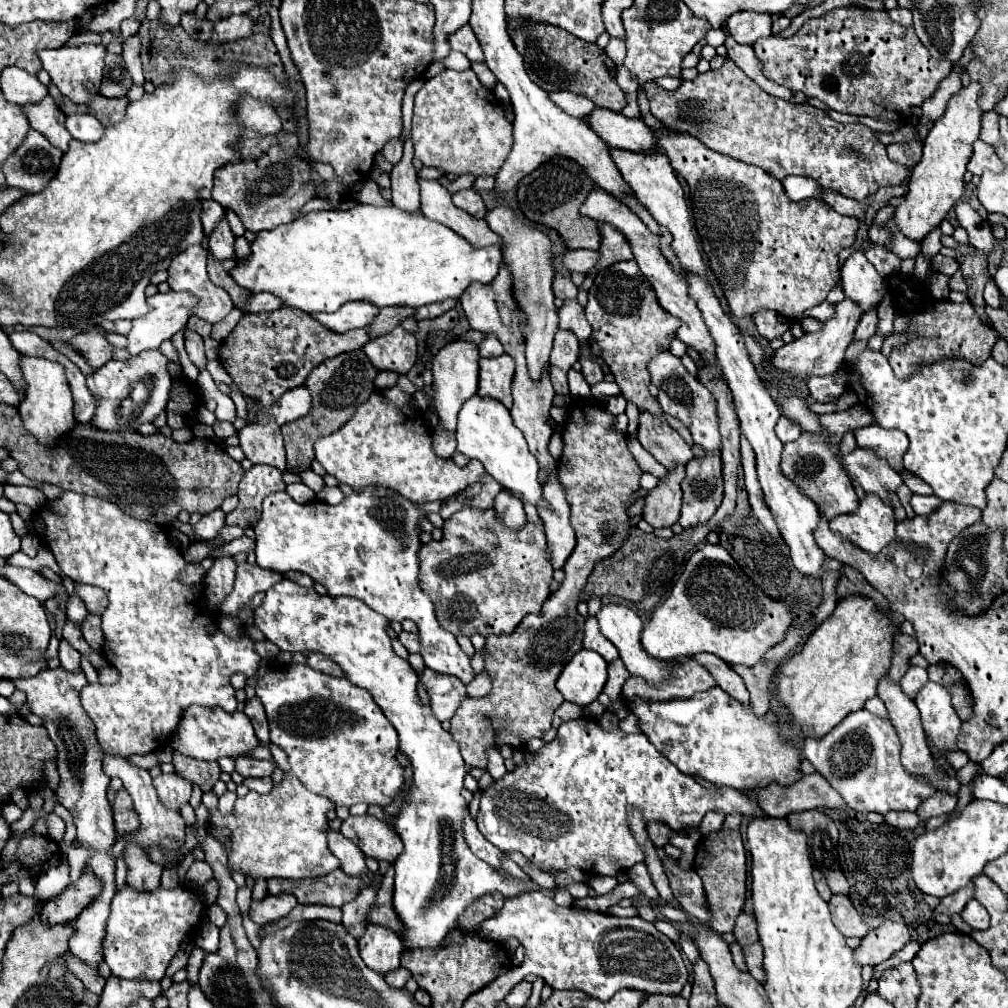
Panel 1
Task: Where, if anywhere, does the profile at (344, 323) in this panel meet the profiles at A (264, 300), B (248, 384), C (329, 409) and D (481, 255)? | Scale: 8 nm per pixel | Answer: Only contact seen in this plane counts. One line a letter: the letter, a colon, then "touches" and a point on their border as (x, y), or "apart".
A: apart
B: touches (334, 330)
C: apart
D: touches (345, 303)

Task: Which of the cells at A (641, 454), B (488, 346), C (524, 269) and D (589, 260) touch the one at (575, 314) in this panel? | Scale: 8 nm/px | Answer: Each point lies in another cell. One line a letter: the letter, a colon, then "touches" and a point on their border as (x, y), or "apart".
A: apart
B: apart
C: touches (558, 319)
D: apart

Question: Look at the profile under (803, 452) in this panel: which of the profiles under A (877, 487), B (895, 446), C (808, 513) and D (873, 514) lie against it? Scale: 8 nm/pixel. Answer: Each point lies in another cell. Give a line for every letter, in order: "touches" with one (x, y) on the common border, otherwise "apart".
A: touches (843, 466)
B: touches (862, 426)
C: touches (793, 481)
D: touches (846, 512)

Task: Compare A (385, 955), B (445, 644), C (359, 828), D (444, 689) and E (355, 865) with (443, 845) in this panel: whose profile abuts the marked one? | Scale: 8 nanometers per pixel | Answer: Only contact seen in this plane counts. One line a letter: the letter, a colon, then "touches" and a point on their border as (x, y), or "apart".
A: touches (401, 940)
B: touches (363, 602)
C: touches (402, 845)
D: touches (433, 713)
E: apart

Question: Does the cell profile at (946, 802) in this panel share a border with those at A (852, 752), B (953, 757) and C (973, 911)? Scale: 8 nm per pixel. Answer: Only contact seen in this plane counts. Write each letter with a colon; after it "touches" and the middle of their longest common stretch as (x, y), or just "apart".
A: touches (925, 799)
B: apart
C: apart

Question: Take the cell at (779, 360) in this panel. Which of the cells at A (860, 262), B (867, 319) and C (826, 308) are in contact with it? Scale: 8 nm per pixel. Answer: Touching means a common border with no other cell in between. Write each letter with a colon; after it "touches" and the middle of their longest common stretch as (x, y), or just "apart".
A: touches (855, 302)
B: touches (855, 326)
C: touches (833, 315)

